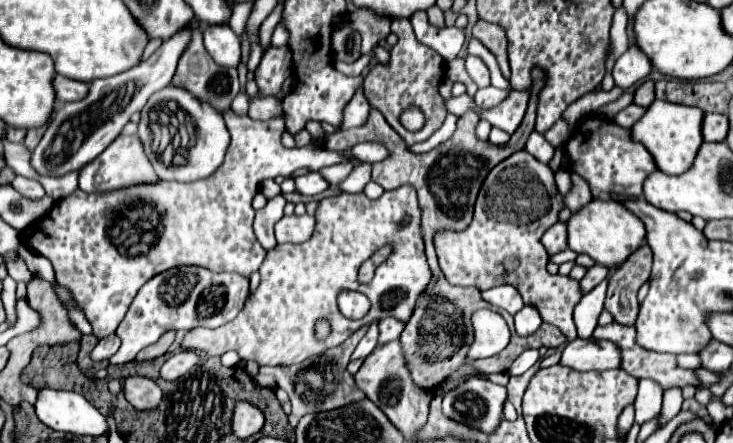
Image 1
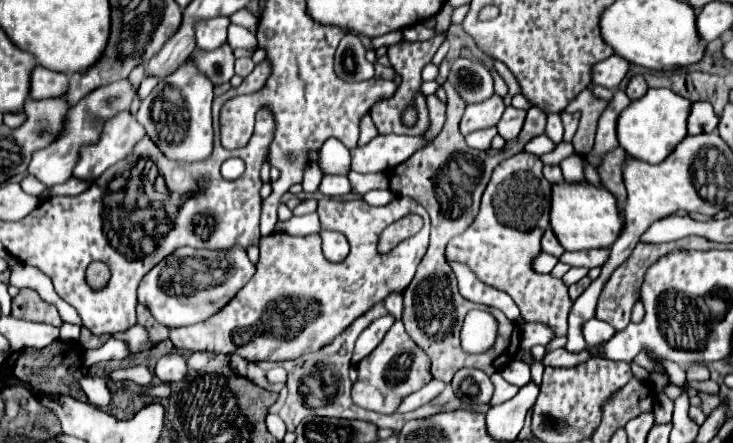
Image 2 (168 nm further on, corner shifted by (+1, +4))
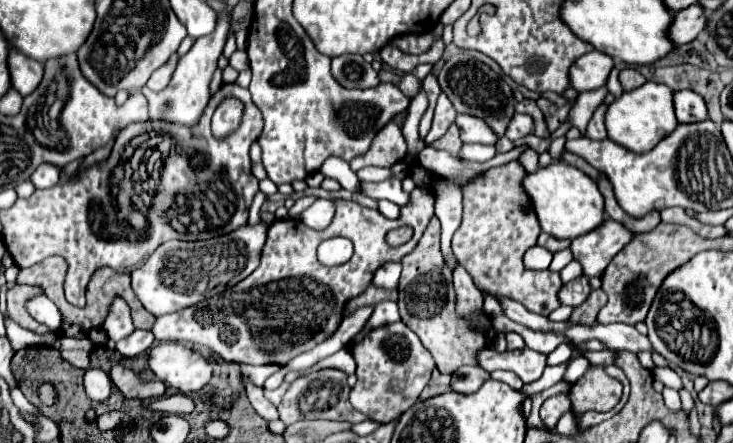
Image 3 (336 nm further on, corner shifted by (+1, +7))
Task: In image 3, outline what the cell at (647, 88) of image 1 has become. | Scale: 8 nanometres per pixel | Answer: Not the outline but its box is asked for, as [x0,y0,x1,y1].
[619,67,647,91]

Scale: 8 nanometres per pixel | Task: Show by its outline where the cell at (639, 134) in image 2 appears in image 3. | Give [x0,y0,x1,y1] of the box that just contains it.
[605,81,679,153]

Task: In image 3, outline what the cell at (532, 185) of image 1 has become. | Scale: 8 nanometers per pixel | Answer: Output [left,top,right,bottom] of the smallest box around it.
[453,161,563,315]

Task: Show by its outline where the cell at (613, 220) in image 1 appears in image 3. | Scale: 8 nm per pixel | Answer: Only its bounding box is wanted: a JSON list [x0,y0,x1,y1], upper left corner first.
[523,163,605,239]

